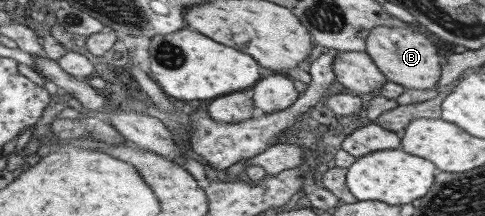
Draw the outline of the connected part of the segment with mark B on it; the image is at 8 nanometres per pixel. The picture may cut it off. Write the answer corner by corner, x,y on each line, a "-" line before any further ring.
405,26
371,28
365,37
364,52
387,81
405,89
431,89
440,77
439,55
433,38

